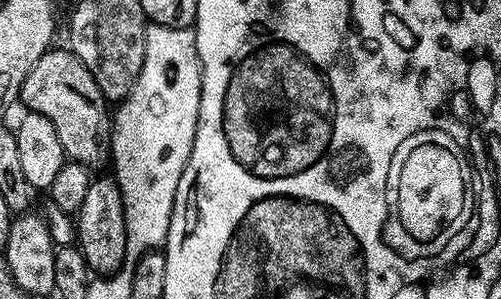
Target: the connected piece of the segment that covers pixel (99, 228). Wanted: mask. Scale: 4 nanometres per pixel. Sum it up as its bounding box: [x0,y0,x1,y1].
[77,177,129,277]

